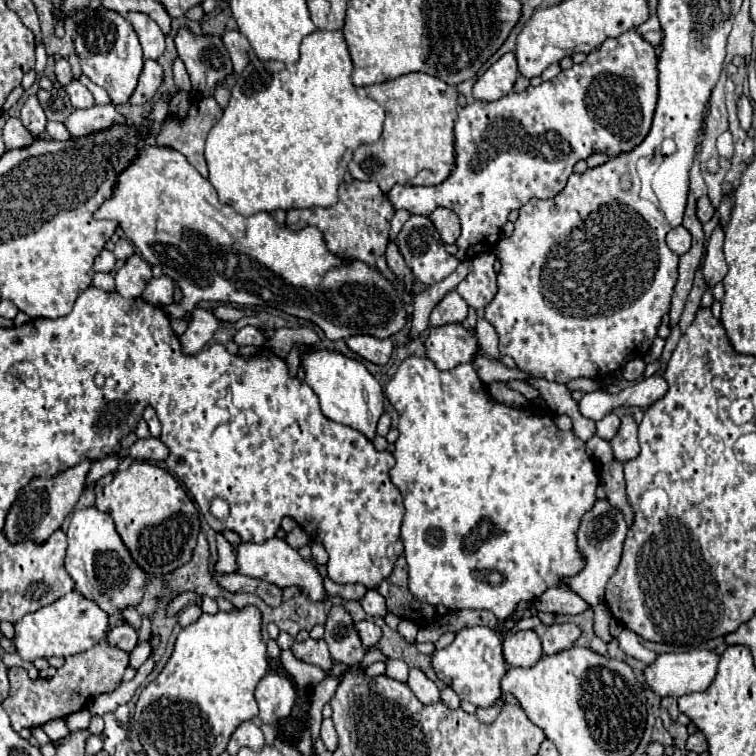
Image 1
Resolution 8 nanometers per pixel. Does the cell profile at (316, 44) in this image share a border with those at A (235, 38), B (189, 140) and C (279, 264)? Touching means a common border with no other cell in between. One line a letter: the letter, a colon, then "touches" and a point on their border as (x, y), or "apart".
A: touches (246, 66)
B: touches (205, 141)
C: touches (231, 205)

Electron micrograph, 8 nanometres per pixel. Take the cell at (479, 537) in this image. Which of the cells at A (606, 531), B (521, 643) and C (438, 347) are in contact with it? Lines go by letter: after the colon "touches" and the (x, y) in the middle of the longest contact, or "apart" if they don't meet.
A: touches (576, 545)
B: apart
C: touches (447, 369)

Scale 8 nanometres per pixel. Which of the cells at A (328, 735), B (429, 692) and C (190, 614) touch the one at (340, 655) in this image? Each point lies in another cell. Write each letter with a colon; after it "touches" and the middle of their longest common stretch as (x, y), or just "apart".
A: apart
B: apart
C: apart

